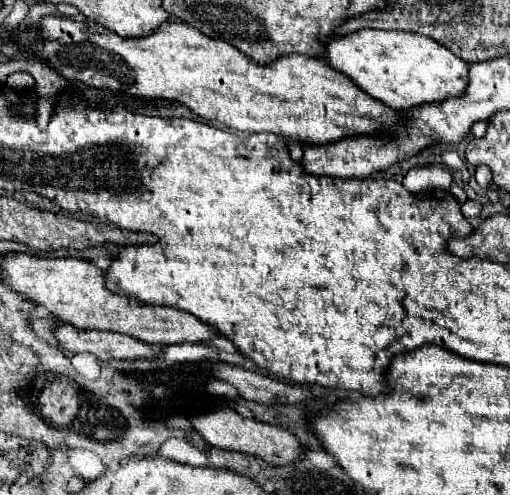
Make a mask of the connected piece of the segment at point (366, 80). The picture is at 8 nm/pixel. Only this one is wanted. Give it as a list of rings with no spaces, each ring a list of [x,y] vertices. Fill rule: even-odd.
[[[362,29],[336,37],[326,45],[328,65],[352,79],[356,87],[390,109],[408,109],[422,103],[460,95],[468,85],[468,63],[454,57],[446,47],[418,33]]]

